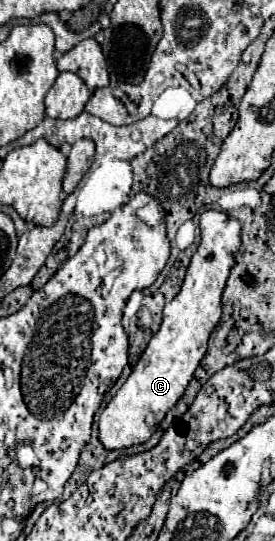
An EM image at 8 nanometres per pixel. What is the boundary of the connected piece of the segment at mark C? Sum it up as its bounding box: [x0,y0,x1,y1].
[99,211,241,451]

